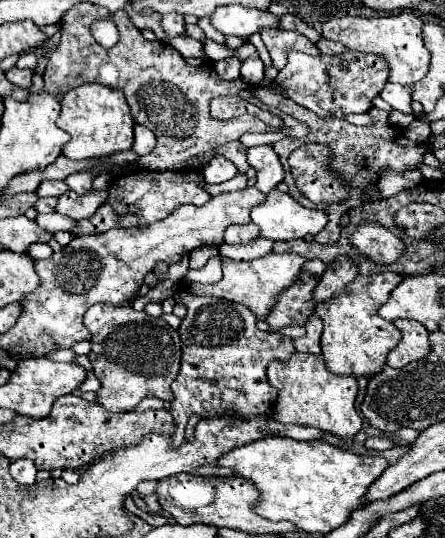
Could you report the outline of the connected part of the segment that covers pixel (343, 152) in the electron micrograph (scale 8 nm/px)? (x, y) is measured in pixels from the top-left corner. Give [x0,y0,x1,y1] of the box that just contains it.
[273,108,429,243]

